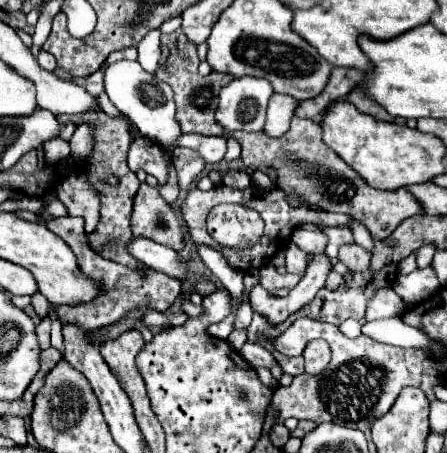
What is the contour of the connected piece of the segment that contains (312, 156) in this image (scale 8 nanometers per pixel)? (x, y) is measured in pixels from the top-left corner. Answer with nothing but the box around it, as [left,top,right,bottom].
[226,118,422,240]

